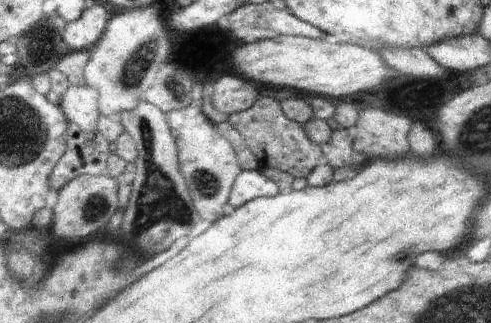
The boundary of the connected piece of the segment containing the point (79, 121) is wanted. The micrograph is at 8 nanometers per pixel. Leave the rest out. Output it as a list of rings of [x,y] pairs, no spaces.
[[[69,85],[63,92],[60,106],[69,123],[74,123],[85,133],[94,132],[98,127],[98,91],[87,85]]]

